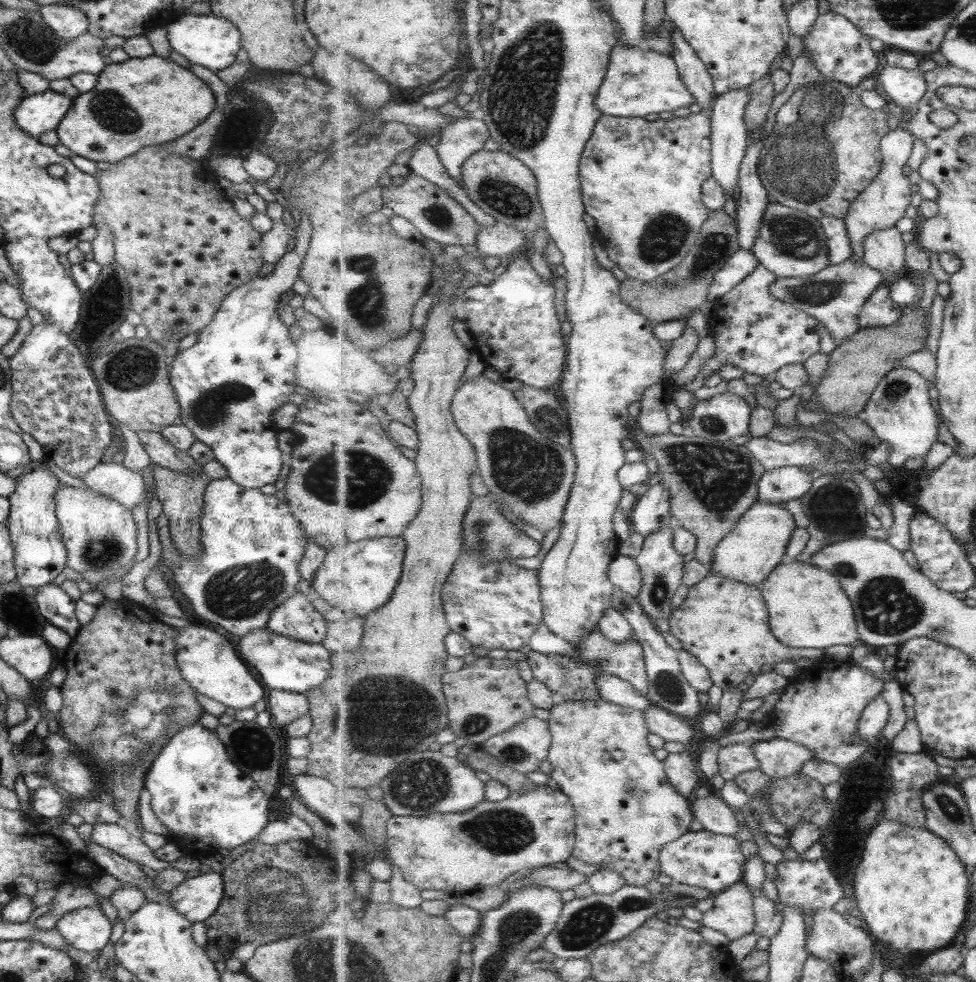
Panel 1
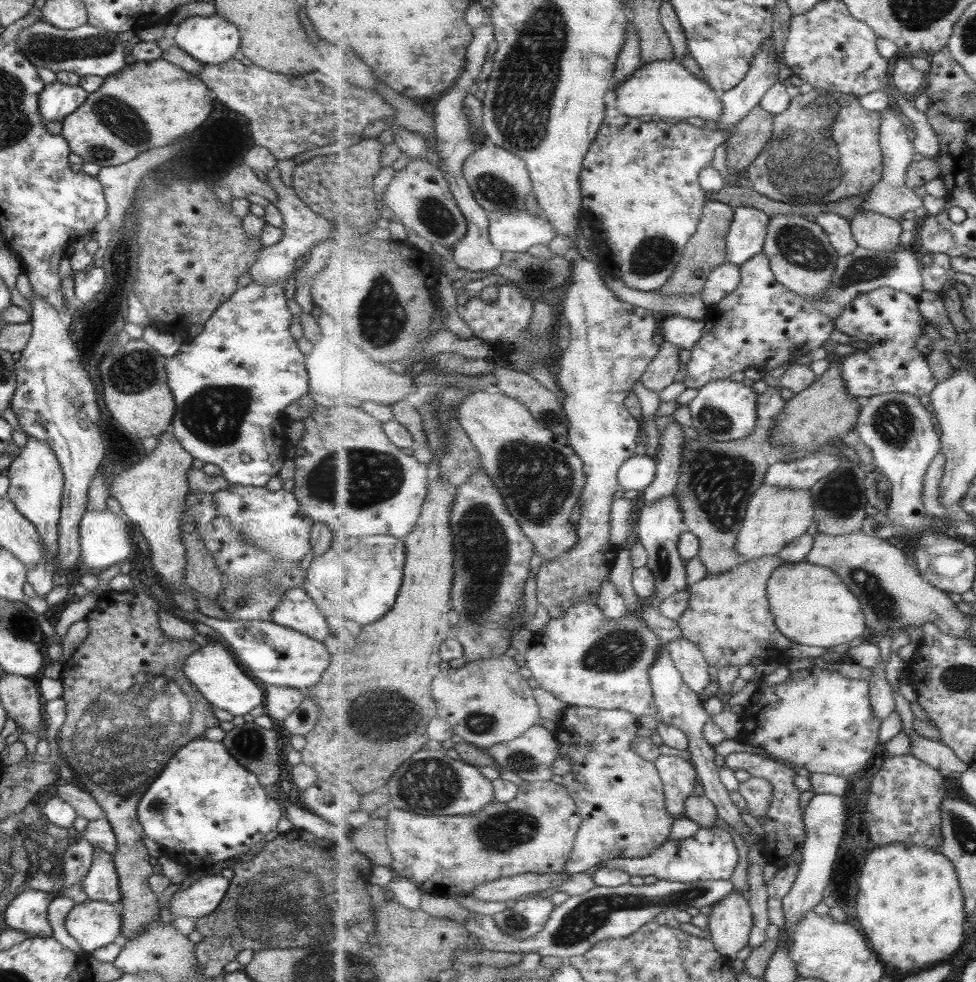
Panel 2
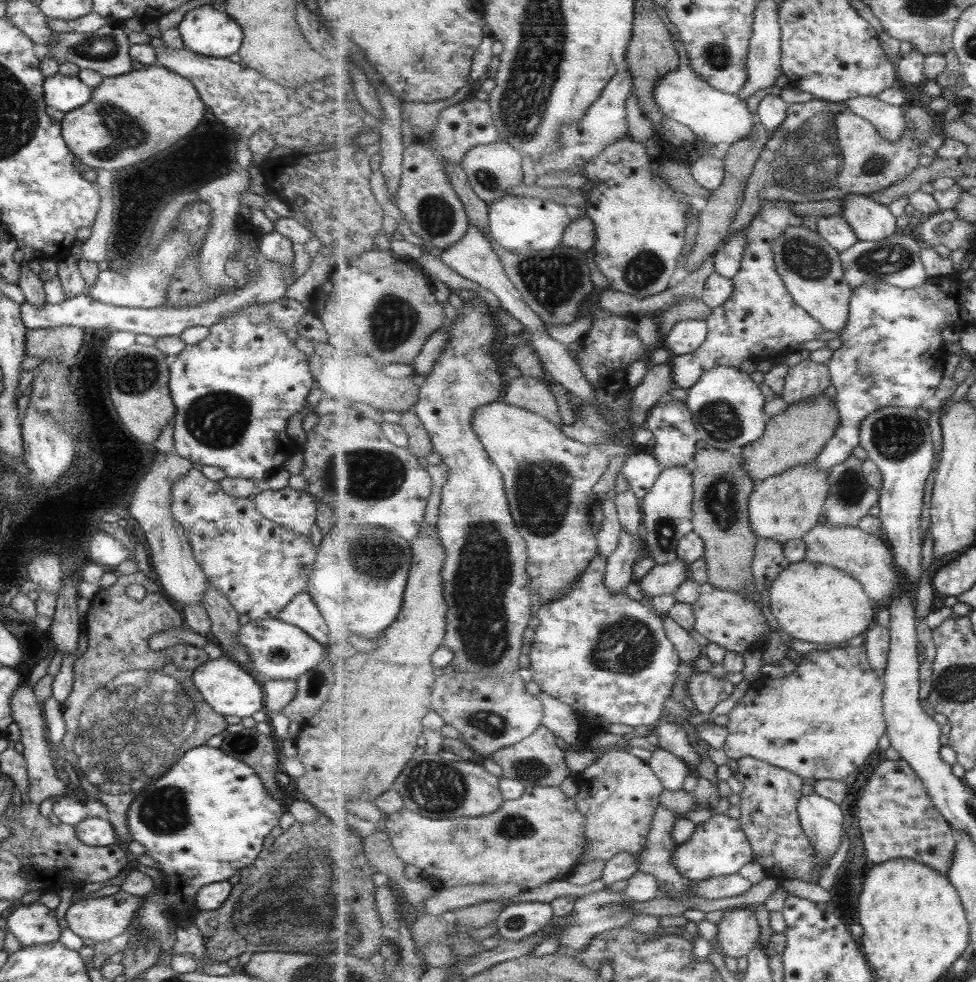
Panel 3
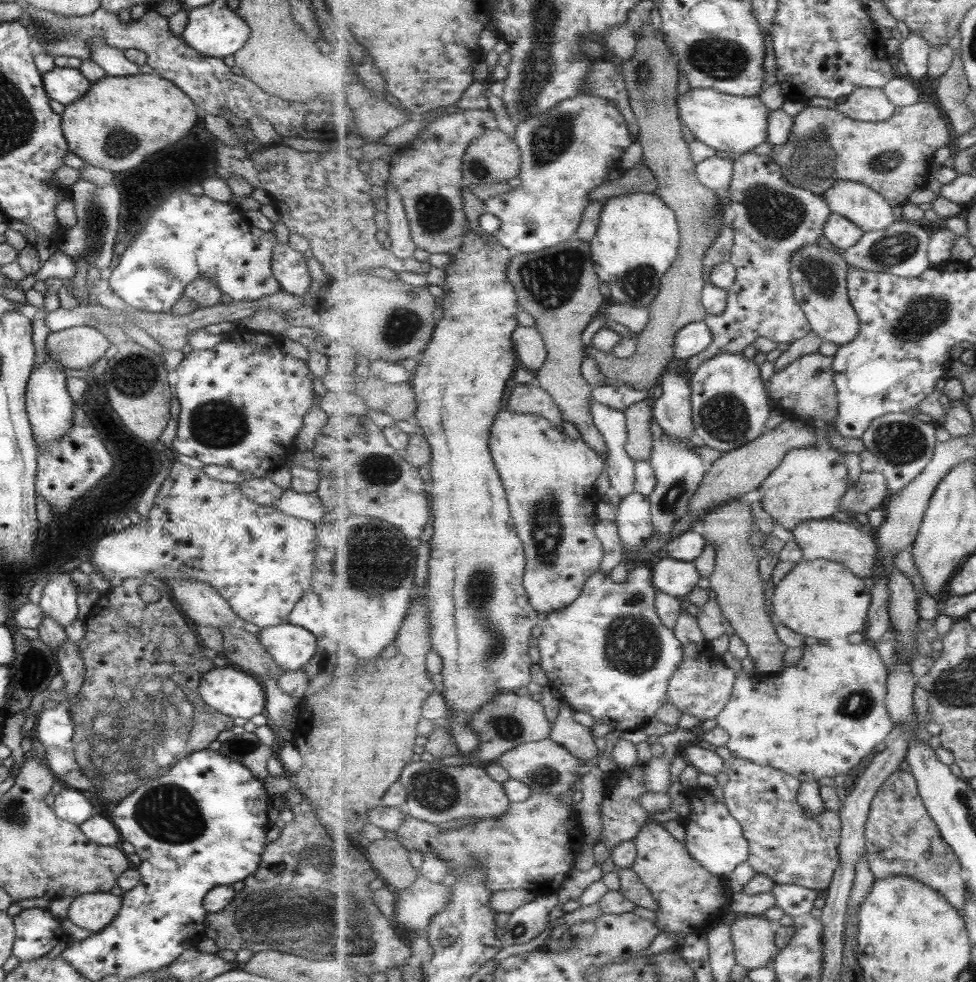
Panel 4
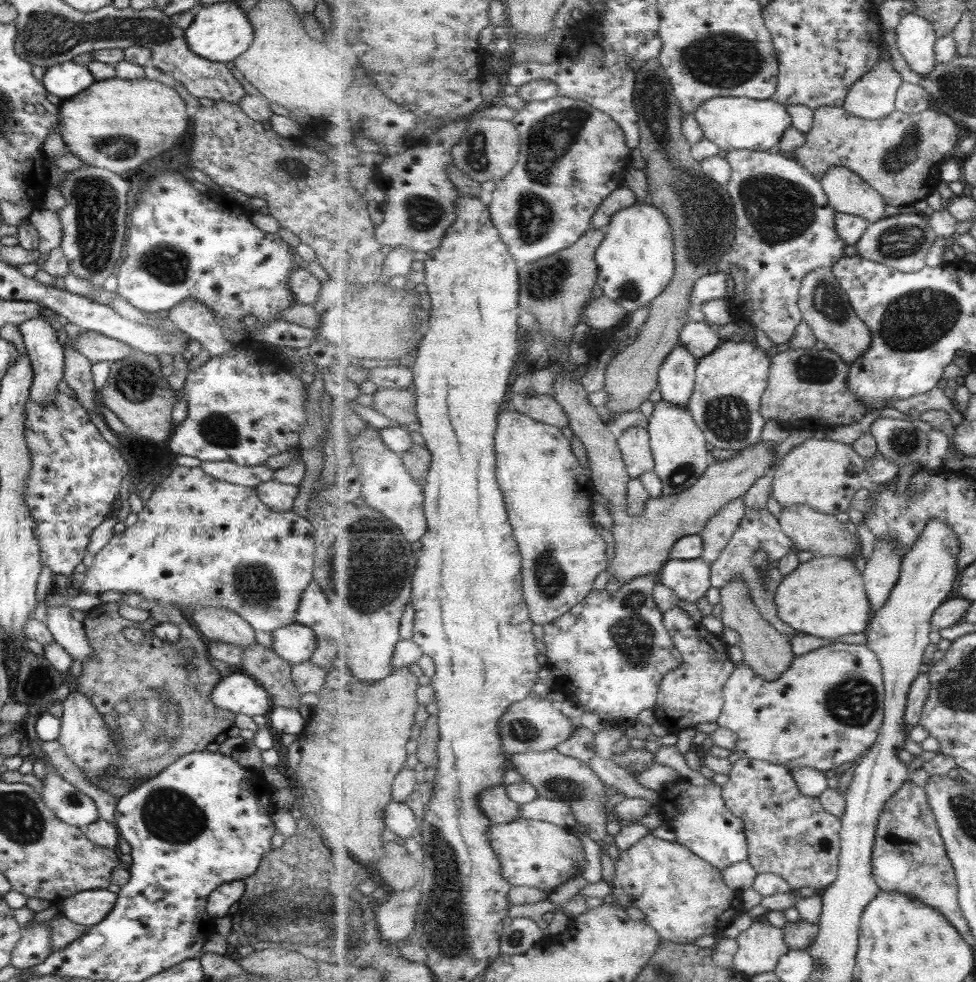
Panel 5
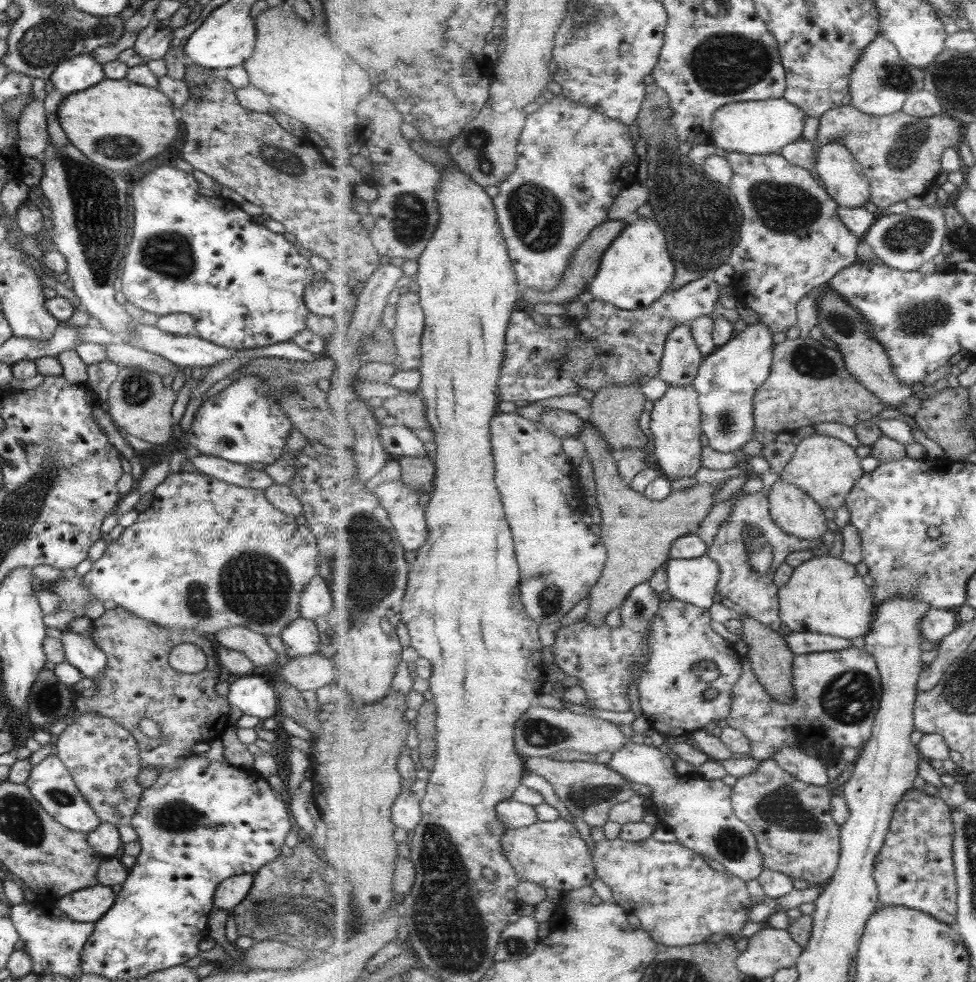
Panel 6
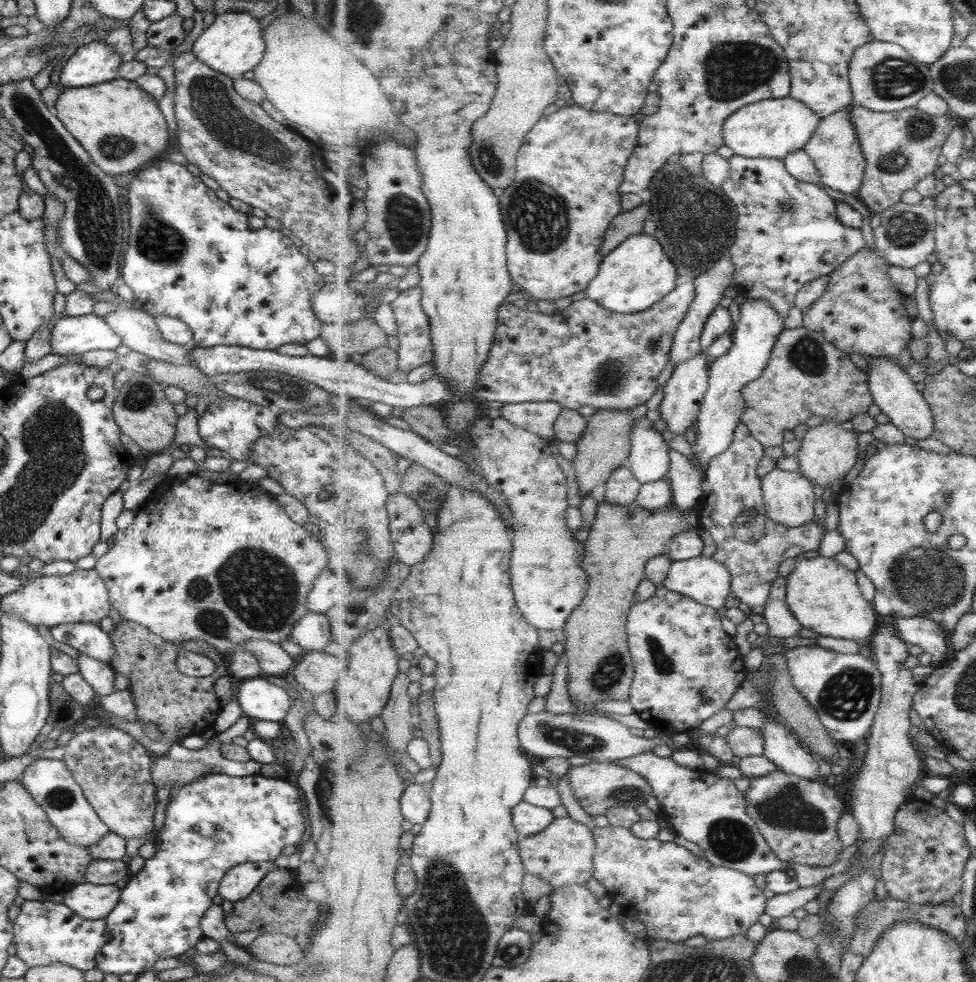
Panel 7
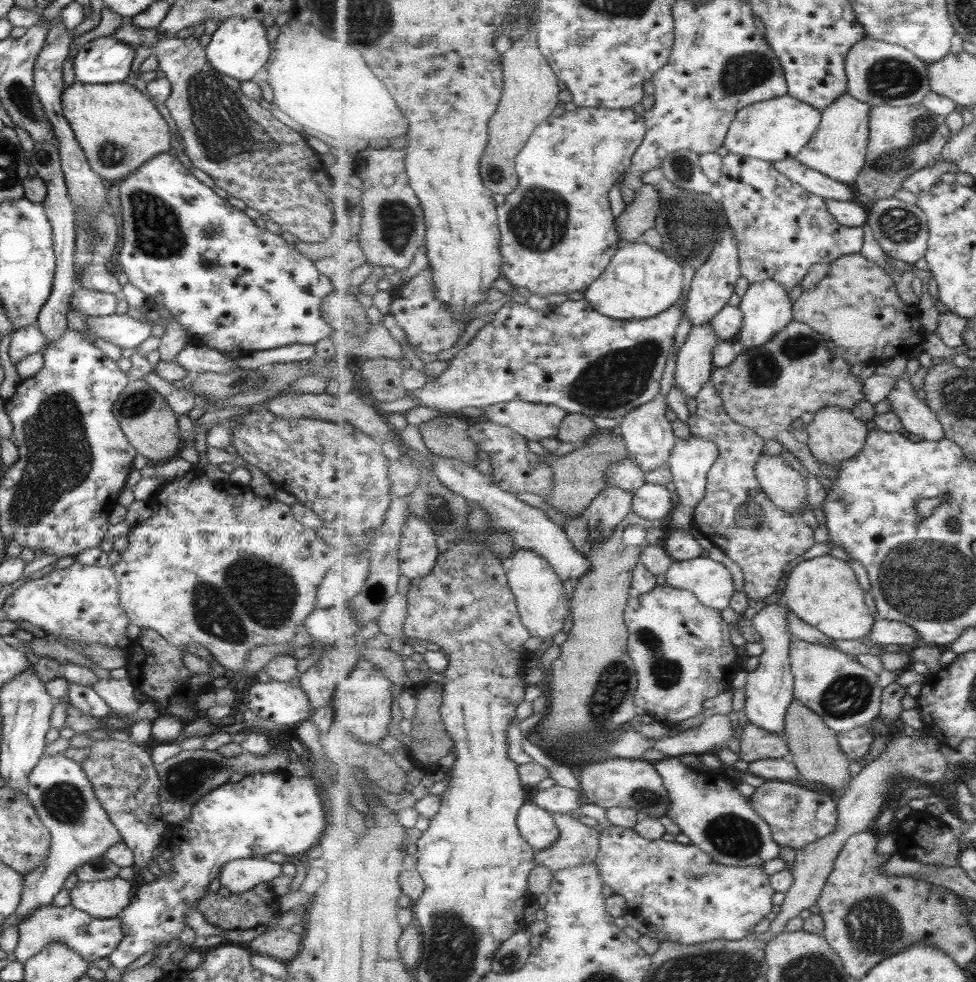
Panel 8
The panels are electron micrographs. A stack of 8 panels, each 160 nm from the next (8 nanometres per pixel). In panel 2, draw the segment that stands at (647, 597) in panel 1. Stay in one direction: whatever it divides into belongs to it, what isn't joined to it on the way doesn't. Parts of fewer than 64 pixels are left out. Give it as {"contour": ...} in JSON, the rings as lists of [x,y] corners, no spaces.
{"contour":[[[670,494],[660,498],[657,502],[645,504],[637,518],[636,532],[641,544],[648,552],[646,564],[655,575],[656,591],[653,596],[661,600],[670,597],[679,591],[689,589],[685,560],[679,552],[679,541],[683,532],[687,532],[689,526],[685,522],[682,503],[679,502],[678,494]]]}

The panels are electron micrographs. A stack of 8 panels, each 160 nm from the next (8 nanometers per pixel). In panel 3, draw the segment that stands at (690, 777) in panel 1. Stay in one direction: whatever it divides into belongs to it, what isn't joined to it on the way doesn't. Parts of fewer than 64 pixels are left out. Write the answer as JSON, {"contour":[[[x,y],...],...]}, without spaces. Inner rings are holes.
{"contour":[[[663,748],[653,751],[649,764],[667,790],[681,790],[687,776],[694,774],[691,765]],[[660,804],[652,822],[648,843],[642,852],[639,853],[640,870],[655,876],[658,880],[657,884],[659,884],[661,896],[667,896],[668,898],[693,897],[693,884],[695,884],[695,881],[699,881],[687,878],[685,874],[682,874],[681,870],[678,870],[678,866],[675,866],[674,862],[672,862],[674,859],[674,850],[679,846],[678,843],[675,843],[672,835],[678,818],[678,814],[669,810],[665,805]]]}

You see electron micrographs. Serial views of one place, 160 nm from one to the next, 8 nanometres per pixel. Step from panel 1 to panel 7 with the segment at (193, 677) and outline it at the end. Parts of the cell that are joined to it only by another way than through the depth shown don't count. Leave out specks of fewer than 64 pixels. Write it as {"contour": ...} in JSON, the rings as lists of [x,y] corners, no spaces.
{"contour":[[[264,676],[247,679],[241,682],[236,699],[242,714],[250,720],[267,720],[282,722],[287,709],[291,706],[289,694],[273,684]]]}

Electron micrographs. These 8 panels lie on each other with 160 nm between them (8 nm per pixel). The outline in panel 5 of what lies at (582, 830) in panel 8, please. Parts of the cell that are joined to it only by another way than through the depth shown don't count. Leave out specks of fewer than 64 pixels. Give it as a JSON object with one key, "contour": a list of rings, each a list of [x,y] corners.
{"contour":[[[534,819],[517,820],[493,824],[488,837],[502,862],[502,873],[512,886],[531,886],[551,892],[586,872],[588,860],[583,844],[569,827]]]}

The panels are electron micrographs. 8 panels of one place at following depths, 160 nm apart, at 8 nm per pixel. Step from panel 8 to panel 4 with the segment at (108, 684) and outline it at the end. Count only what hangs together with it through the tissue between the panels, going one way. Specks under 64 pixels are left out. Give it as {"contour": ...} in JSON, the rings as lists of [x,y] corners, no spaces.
{"contour":[[[68,573],[47,574],[48,579],[40,588],[38,606],[43,615],[53,618],[61,628],[65,628],[76,620],[77,590],[73,587]]]}

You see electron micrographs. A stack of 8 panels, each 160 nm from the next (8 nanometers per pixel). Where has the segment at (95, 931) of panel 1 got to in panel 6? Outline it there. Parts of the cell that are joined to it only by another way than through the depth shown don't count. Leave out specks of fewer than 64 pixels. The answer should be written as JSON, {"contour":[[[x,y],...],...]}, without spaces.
{"contour":[[[97,884],[53,900],[53,906],[73,922],[95,922],[105,914],[116,898],[111,888]]]}

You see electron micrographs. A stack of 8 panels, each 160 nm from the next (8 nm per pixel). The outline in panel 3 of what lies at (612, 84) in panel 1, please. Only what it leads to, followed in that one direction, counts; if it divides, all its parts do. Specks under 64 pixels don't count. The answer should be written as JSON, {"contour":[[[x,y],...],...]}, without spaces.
{"contour":[[[687,53],[682,54],[679,68],[675,72],[661,78],[654,88],[654,97],[669,118],[689,126],[695,132],[697,140],[711,145],[726,143],[731,146],[743,142],[745,138],[751,138],[751,134],[755,132],[755,120],[745,99],[727,91],[717,90],[699,78],[691,68]]]}

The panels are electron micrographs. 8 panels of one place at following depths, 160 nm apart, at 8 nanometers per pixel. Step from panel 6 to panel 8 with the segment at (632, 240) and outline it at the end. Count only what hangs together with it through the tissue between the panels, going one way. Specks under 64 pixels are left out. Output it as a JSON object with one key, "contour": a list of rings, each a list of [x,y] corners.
{"contour":[[[645,241],[622,243],[602,277],[585,291],[595,310],[617,320],[646,319],[665,313],[682,298],[685,271],[656,246]]]}

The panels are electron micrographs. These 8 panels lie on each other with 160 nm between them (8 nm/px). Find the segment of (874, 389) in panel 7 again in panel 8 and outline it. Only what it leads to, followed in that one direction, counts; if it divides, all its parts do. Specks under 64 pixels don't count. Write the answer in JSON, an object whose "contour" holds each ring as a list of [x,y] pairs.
{"contour":[[[909,378],[898,379],[889,393],[891,410],[901,419],[906,433],[923,441],[942,441],[946,430],[935,412],[927,406],[922,393]]]}

